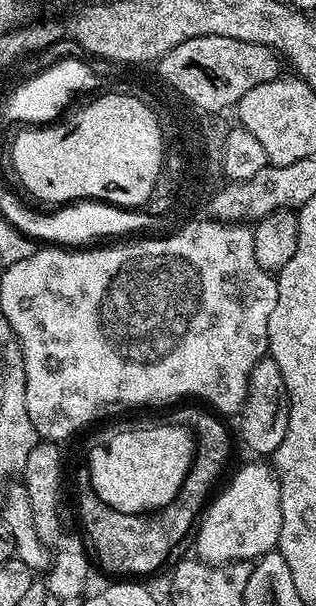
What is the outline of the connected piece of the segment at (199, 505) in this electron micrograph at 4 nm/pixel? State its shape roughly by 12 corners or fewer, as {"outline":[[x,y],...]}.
{"outline":[[183,407],[195,455],[177,496],[117,512],[80,473],[79,522],[100,568],[151,574],[200,521],[231,458],[226,421]]}

